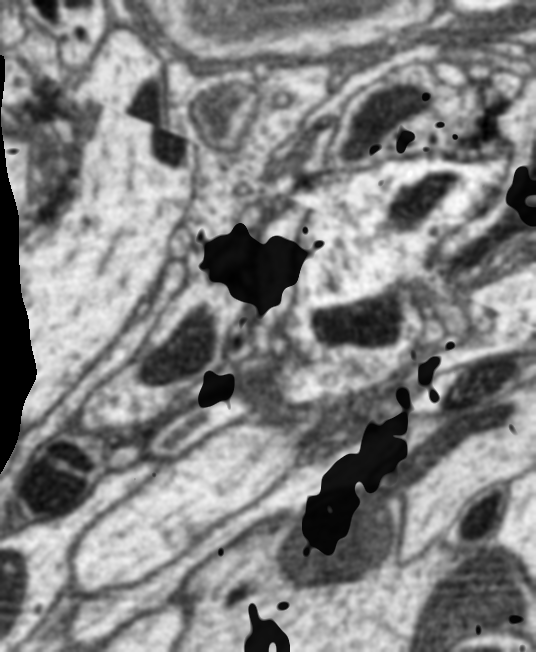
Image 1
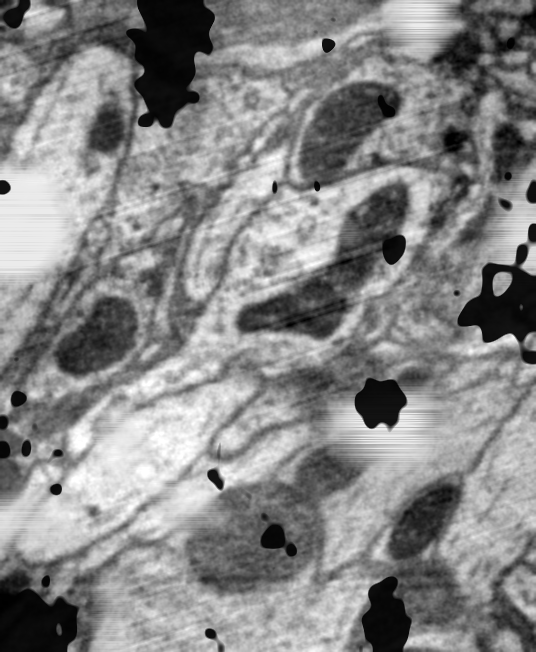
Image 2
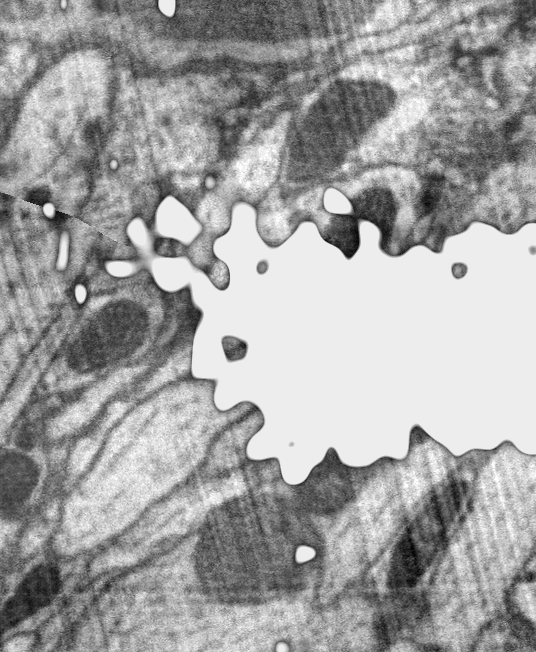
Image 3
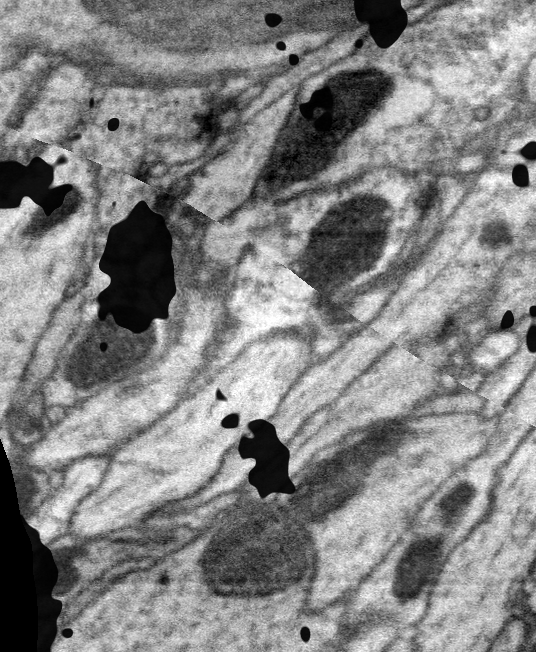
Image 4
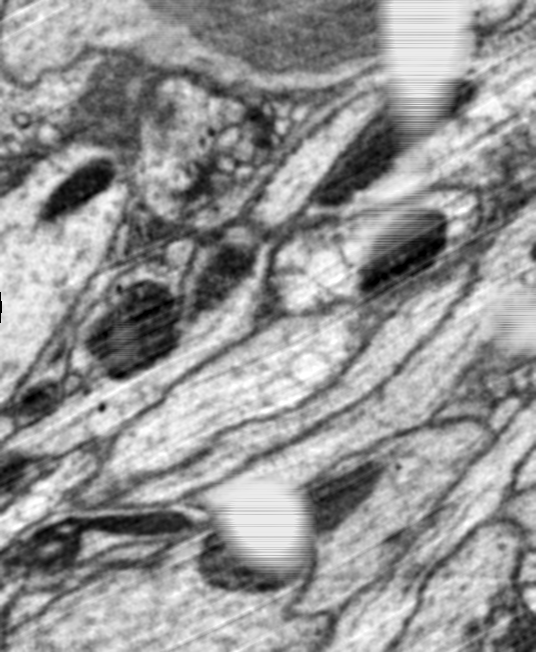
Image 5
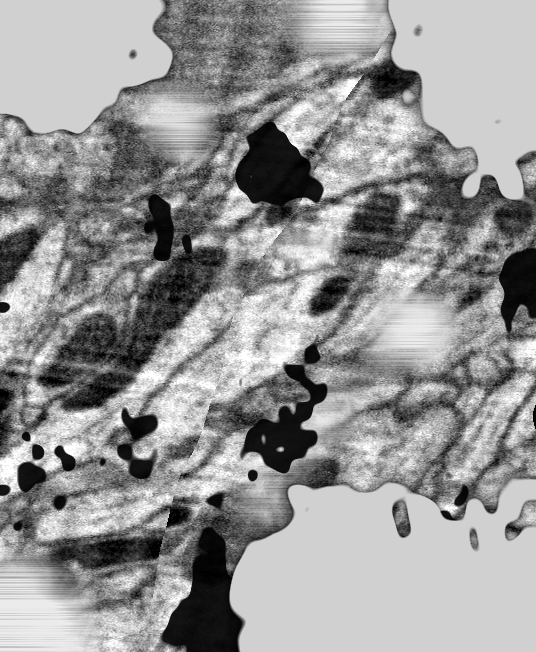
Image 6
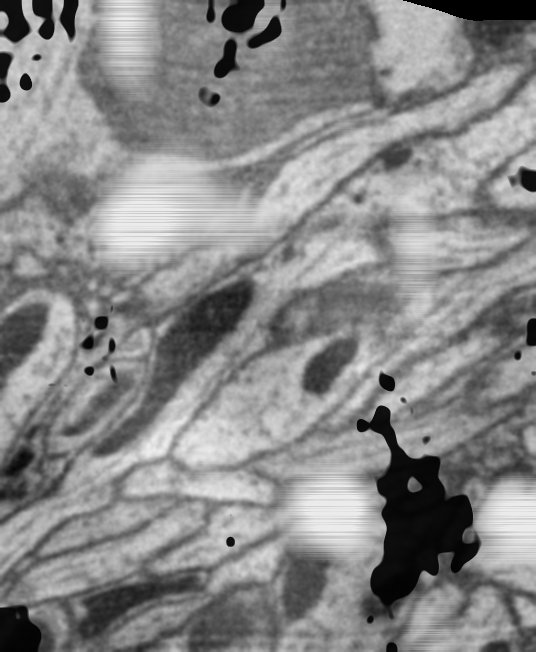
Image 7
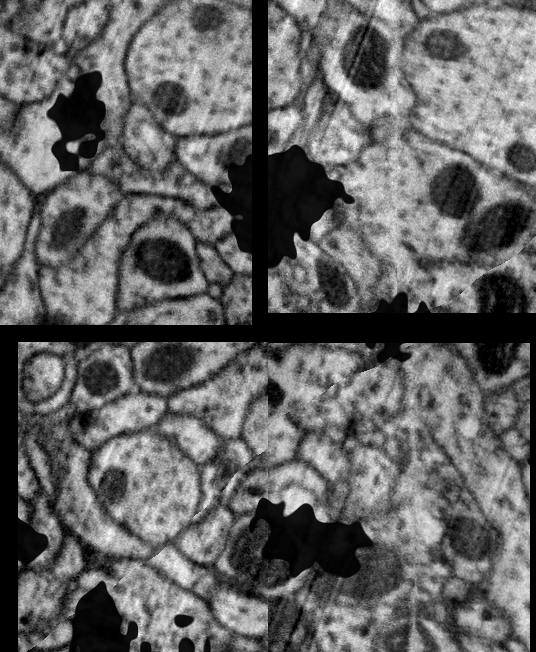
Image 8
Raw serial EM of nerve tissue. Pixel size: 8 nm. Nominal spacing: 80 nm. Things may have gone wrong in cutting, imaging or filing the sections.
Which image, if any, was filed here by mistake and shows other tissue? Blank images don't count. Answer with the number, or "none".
8

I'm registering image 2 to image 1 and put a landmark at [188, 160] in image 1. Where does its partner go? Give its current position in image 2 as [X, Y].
[124, 146]

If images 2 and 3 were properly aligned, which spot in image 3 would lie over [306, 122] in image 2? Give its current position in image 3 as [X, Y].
[299, 116]

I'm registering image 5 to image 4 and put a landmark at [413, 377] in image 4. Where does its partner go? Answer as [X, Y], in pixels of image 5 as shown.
[439, 377]

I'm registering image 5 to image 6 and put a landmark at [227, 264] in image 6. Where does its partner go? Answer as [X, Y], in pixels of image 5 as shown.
[275, 248]

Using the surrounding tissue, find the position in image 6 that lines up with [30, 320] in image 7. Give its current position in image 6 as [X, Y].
[9, 257]

